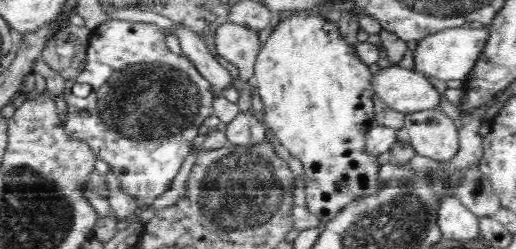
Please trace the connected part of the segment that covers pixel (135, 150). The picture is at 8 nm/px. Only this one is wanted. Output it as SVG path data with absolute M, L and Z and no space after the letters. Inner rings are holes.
M107 20L92 30L87 65L73 81L66 84L64 91L64 101L69 107L64 126L77 139L85 140L93 153L110 165L110 169L120 177L121 188L136 193L142 207L150 205L154 198L166 191L179 173L185 156L189 155L191 141L199 135L197 130L207 117L215 115L215 96L211 84L187 55L177 55L169 50L167 38L167 33L156 24ZM76 82L87 83L91 87L87 97L73 94Z

